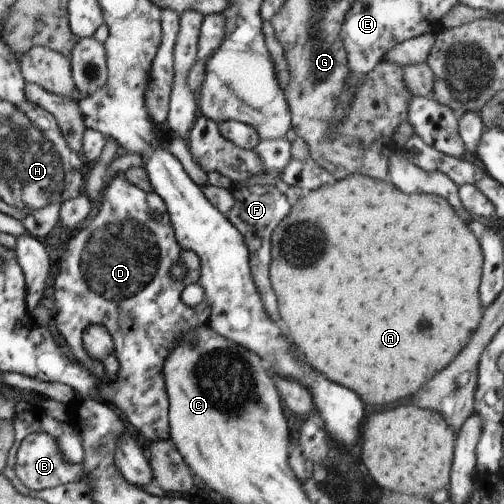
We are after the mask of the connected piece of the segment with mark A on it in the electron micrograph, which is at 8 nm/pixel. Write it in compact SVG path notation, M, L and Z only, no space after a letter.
M353 174L348 175L346 178L340 179L336 181L335 184L324 185L320 188L314 189L311 192L304 193L296 202L294 206L290 208L290 212L282 219L282 222L277 224L277 227L272 231L271 239L270 239L270 264L268 269L268 278L270 281L271 289L276 297L277 309L280 320L283 322L283 326L285 326L286 331L288 331L287 338L289 342L291 342L297 352L300 354L301 358L305 361L313 371L318 374L323 374L327 380L331 378L335 384L341 384L341 386L345 386L345 388L349 388L349 390L353 390L353 392L357 392L357 396L361 396L361 400L365 400L365 404L379 404L379 406L383 406L383 404L391 404L391 402L397 402L397 400L401 400L403 396L409 396L409 394L413 394L421 384L428 383L430 379L437 372L448 367L450 363L455 359L455 356L461 352L461 350L467 345L469 338L473 335L473 332L478 328L478 325L481 321L481 306L482 302L480 300L479 294L479 274L481 273L481 252L479 250L479 244L477 244L477 240L475 240L475 236L469 232L469 228L467 228L467 224L463 222L457 212L453 212L453 208L448 204L447 201L444 200L443 197L439 197L436 195L429 195L421 193L421 196L415 196L415 194L403 194L403 192L399 192L397 188L391 188L393 186L389 181L379 181L372 180L371 178L365 177L364 175Z

